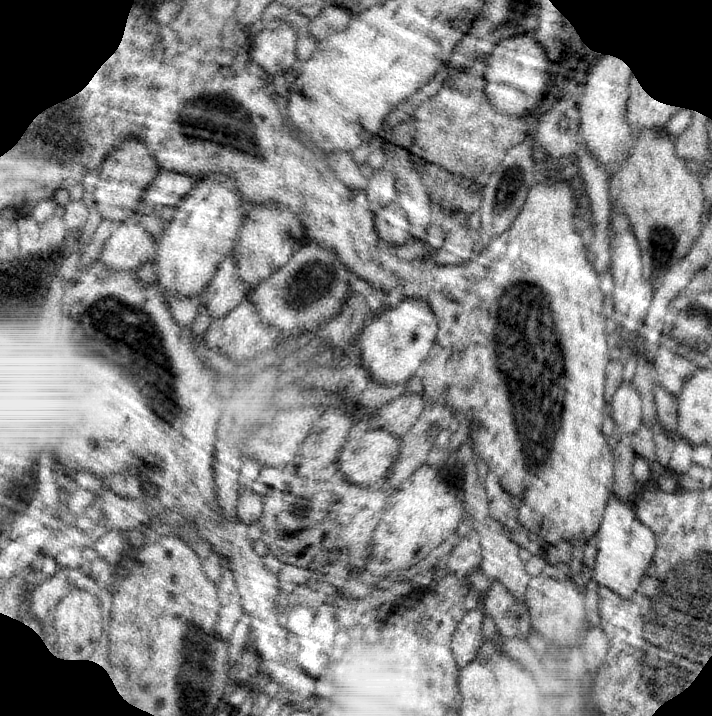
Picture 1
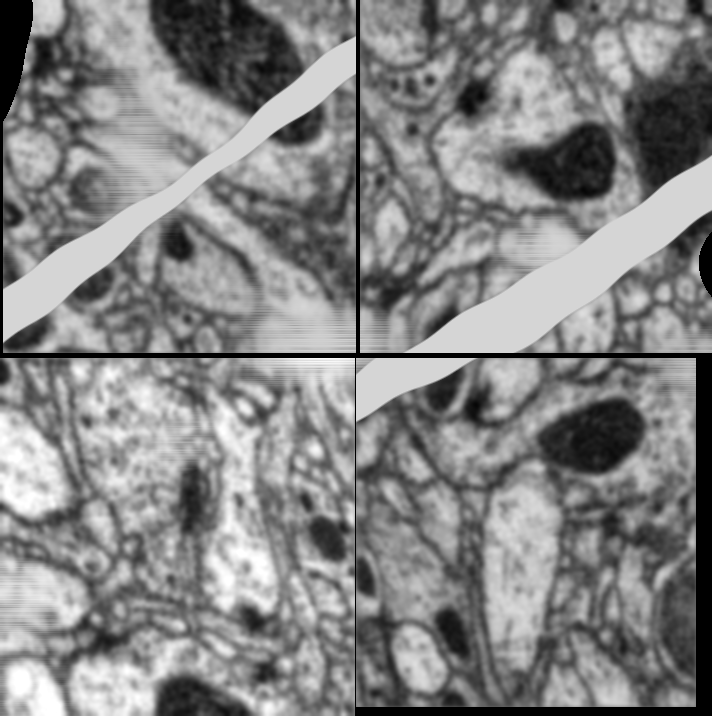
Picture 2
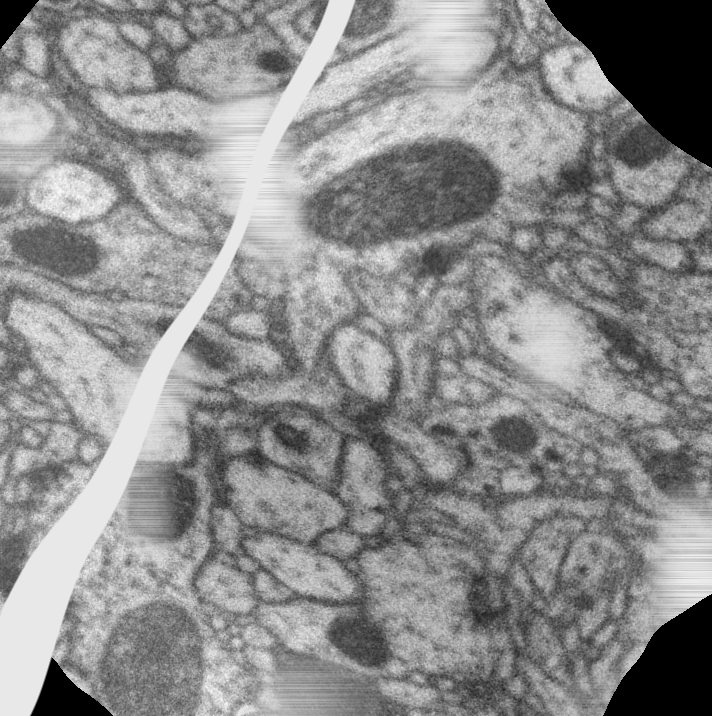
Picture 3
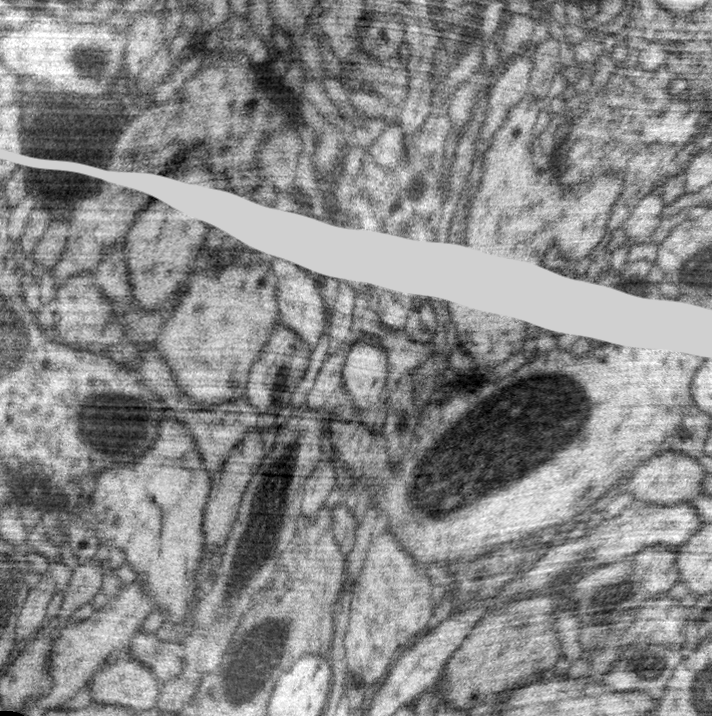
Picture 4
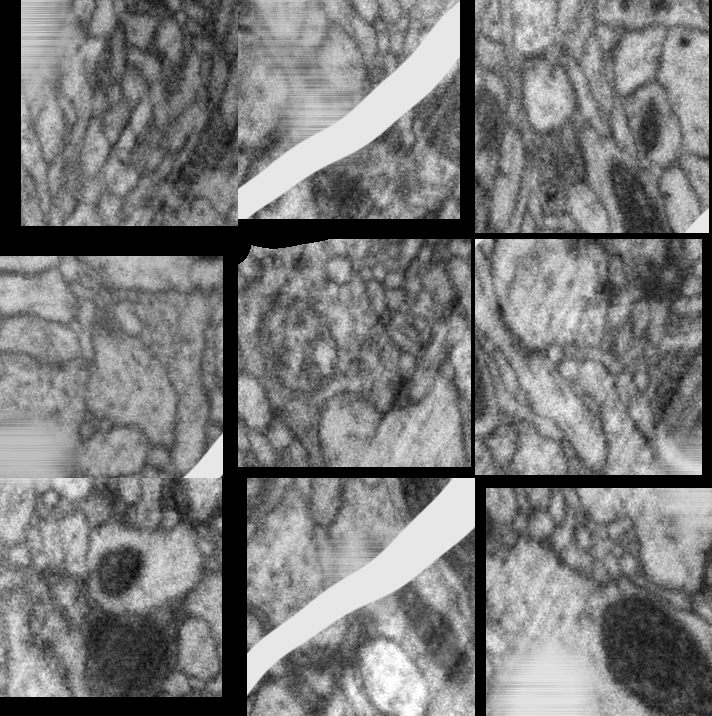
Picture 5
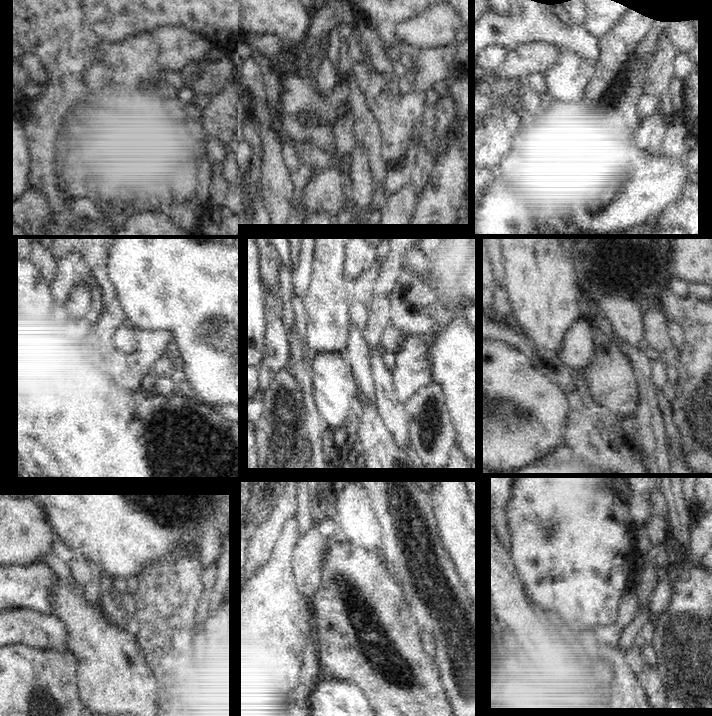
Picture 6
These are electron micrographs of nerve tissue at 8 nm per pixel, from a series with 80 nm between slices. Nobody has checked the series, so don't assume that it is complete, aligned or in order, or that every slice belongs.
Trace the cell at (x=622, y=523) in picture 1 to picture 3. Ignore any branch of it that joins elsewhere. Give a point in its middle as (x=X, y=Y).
(x=584, y=78)

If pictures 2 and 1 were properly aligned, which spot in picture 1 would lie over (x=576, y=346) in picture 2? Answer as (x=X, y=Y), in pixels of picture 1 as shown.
(x=215, y=231)

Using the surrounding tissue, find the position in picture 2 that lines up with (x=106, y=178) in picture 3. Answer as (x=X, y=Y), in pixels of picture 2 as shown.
(x=382, y=640)

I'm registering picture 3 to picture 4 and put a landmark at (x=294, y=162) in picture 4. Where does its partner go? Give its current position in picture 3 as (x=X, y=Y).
(x=432, y=542)

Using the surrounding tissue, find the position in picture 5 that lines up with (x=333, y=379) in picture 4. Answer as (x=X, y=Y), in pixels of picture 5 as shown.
(x=593, y=120)

